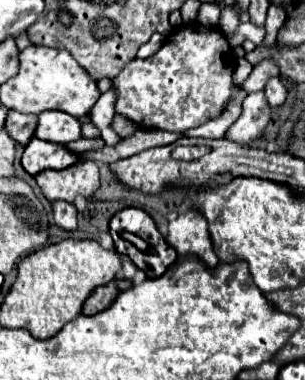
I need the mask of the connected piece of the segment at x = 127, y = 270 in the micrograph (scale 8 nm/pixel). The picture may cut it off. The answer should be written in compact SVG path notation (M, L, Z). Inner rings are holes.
M121 257L121 263L123 263L123 267L121 267L121 271L119 271L115 277L117 277L117 279L133 279L137 267L131 263L129 257Z

